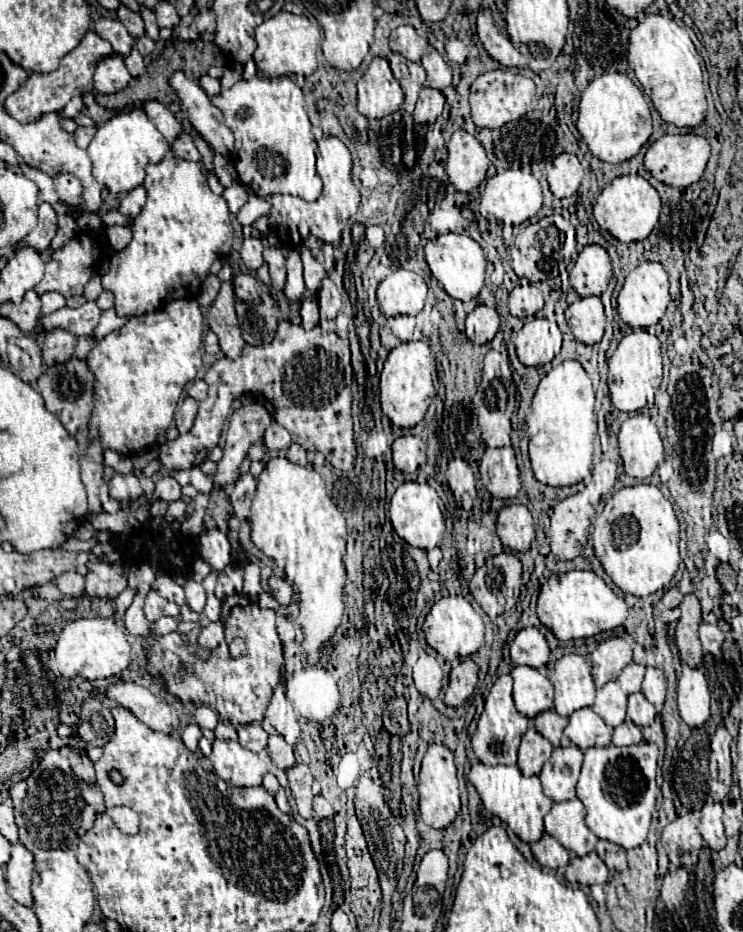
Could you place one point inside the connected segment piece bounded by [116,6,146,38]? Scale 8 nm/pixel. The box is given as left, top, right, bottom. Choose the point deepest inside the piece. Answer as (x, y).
(132, 21)

